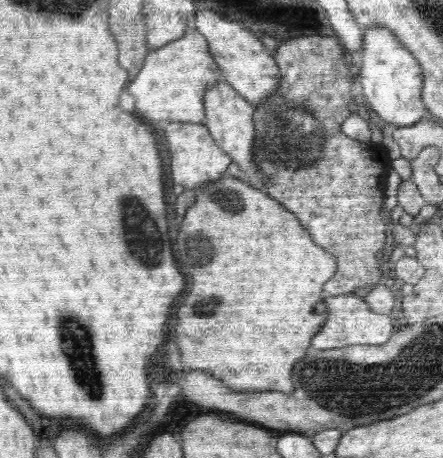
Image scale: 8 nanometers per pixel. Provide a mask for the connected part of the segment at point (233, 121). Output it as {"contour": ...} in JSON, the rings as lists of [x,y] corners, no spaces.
{"contour":[[[218,82],[208,85],[203,96],[206,122],[204,125],[210,131],[216,144],[233,162],[244,171],[247,182],[260,189],[267,183],[267,176],[262,174],[252,162],[252,142],[255,139],[254,123],[252,123],[253,106],[234,90],[228,83]]]}

